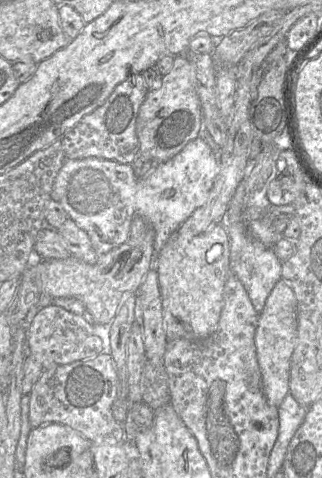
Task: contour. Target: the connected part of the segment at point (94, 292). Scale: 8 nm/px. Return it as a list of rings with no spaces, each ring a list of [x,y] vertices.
[[[147,226],[142,240],[127,240],[111,251],[98,255],[97,262],[87,264],[74,256],[40,261],[41,292],[51,297],[73,297],[80,300],[86,315],[96,327],[107,327],[115,318],[124,297],[137,292],[150,269],[157,270],[154,259],[154,231]]]

